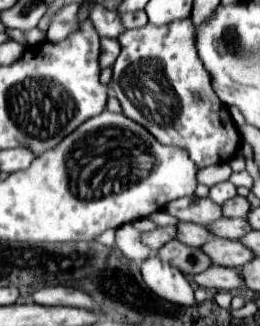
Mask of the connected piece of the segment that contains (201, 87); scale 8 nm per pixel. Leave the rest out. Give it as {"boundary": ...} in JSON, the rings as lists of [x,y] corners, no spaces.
{"boundary":[[[184,18],[184,20],[168,22],[164,26],[146,24],[142,28],[124,30],[118,42],[122,50],[114,62],[114,74],[110,86],[116,92],[116,98],[120,100],[124,114],[134,122],[140,122],[144,128],[148,128],[148,132],[152,132],[158,138],[158,142],[184,146],[198,168],[228,162],[228,158],[234,156],[236,146],[240,146],[240,134],[234,126],[230,112],[226,112],[226,106],[214,94],[210,84],[210,74],[204,70],[198,58],[196,32],[192,20]]]}

